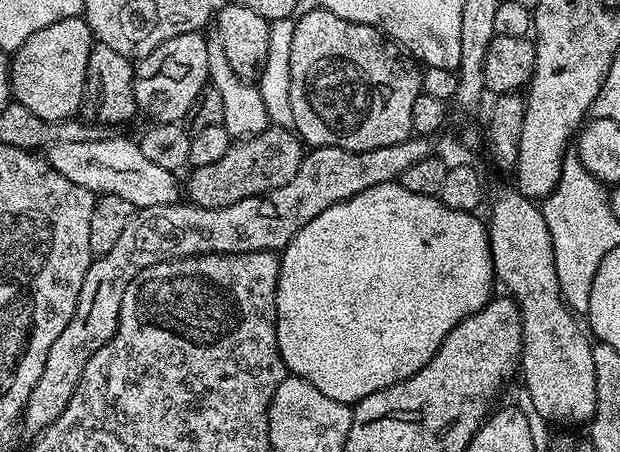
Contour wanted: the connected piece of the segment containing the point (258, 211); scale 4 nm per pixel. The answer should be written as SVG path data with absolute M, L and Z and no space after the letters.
M411 136L387 148L344 150L319 146L310 149L299 164L299 172L291 176L283 188L244 198L239 200L239 204L225 206L222 210L208 210L192 204L140 207L134 213L131 224L123 228L123 236L119 236L115 248L106 254L96 255L87 268L83 288L79 288L75 312L67 328L59 332L55 344L51 344L43 376L39 376L25 405L24 433L26 430L32 436L40 435L59 417L63 408L67 408L83 376L83 368L87 368L87 360L91 360L93 353L115 336L123 292L127 284L143 272L143 268L170 262L172 258L192 258L195 254L246 254L260 250L280 252L304 226L319 216L319 212L327 212L327 208L343 200L351 200L351 196L359 196L359 192L373 190L379 184L397 182L401 174L411 168L411 164L419 164L419 160L430 157L431 150L425 142L428 141L424 137Z

